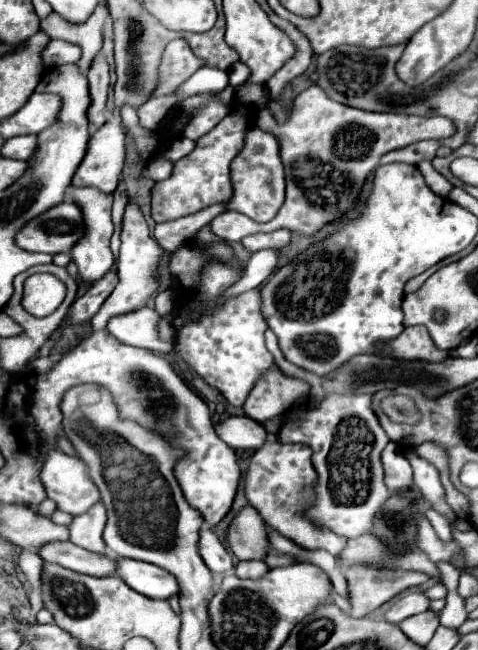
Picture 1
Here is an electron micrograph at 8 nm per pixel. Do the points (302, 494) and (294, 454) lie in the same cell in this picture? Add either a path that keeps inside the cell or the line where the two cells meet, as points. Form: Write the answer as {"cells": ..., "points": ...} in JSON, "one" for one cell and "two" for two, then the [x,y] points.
{"cells":"one","points":[[284,461]]}

